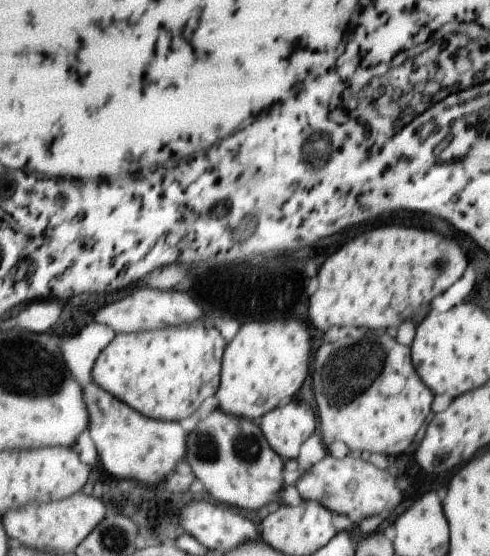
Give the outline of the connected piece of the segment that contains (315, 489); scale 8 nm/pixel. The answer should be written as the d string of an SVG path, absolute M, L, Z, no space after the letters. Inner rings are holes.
M350 452L342 458L324 454L310 470L293 482L293 486L302 501L318 502L331 512L345 514L357 524L367 516L384 517L401 502L401 490L395 484L395 476L391 476L387 470L379 470L369 460L359 455L353 456Z

